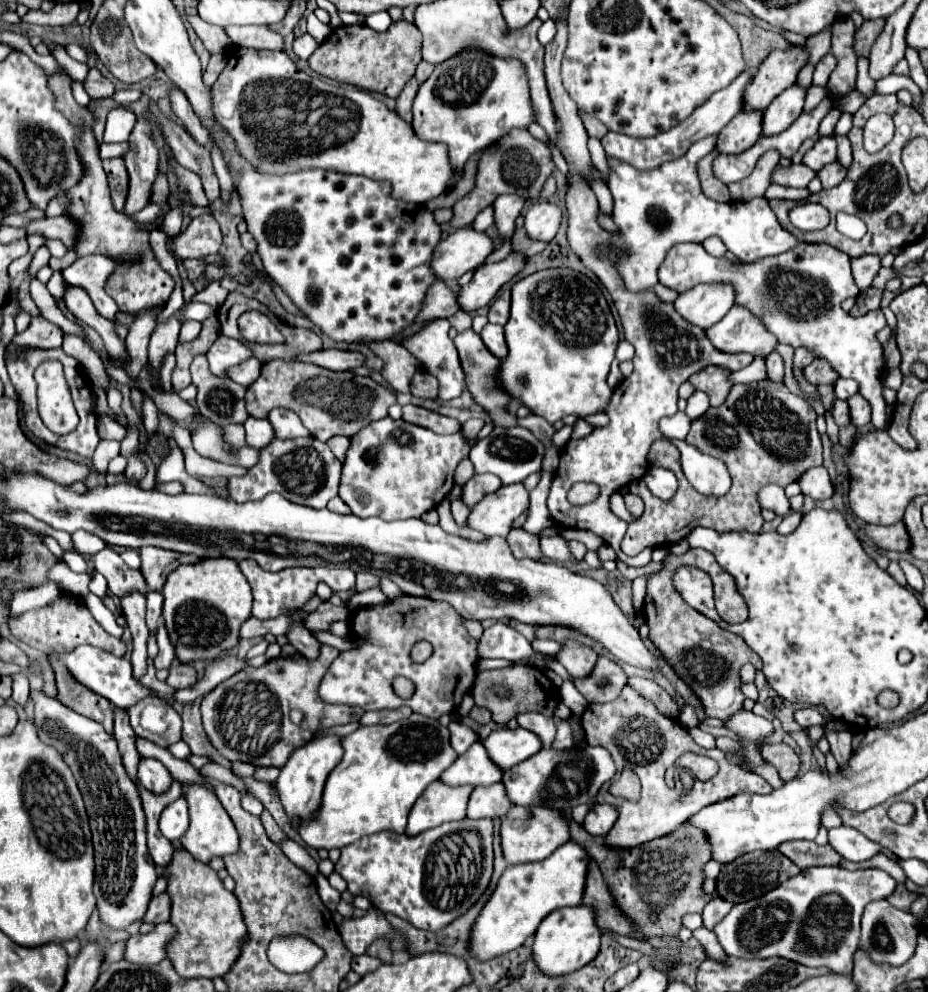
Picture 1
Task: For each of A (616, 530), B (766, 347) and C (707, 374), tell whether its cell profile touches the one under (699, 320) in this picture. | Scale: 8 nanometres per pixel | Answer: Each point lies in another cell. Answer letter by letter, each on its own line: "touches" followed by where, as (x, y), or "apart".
A: touches (685, 320)
B: touches (719, 320)
C: apart

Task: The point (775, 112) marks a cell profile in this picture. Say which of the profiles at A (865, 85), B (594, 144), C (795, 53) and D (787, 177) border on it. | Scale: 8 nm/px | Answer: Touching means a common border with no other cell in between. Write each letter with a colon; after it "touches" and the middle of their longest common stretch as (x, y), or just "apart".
A: apart
B: apart
C: touches (779, 93)
D: apart

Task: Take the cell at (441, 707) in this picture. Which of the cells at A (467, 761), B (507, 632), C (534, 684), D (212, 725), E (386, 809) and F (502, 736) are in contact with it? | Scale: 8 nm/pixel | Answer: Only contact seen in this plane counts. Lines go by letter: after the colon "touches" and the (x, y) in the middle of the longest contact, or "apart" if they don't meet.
A: apart
B: touches (478, 650)
C: touches (476, 685)
D: touches (334, 704)
E: touches (425, 715)
F: apart

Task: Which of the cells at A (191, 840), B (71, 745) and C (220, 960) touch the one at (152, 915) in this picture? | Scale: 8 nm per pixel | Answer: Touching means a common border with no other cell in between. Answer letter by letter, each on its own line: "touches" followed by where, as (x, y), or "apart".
A: apart
B: touches (146, 909)
C: touches (170, 904)

